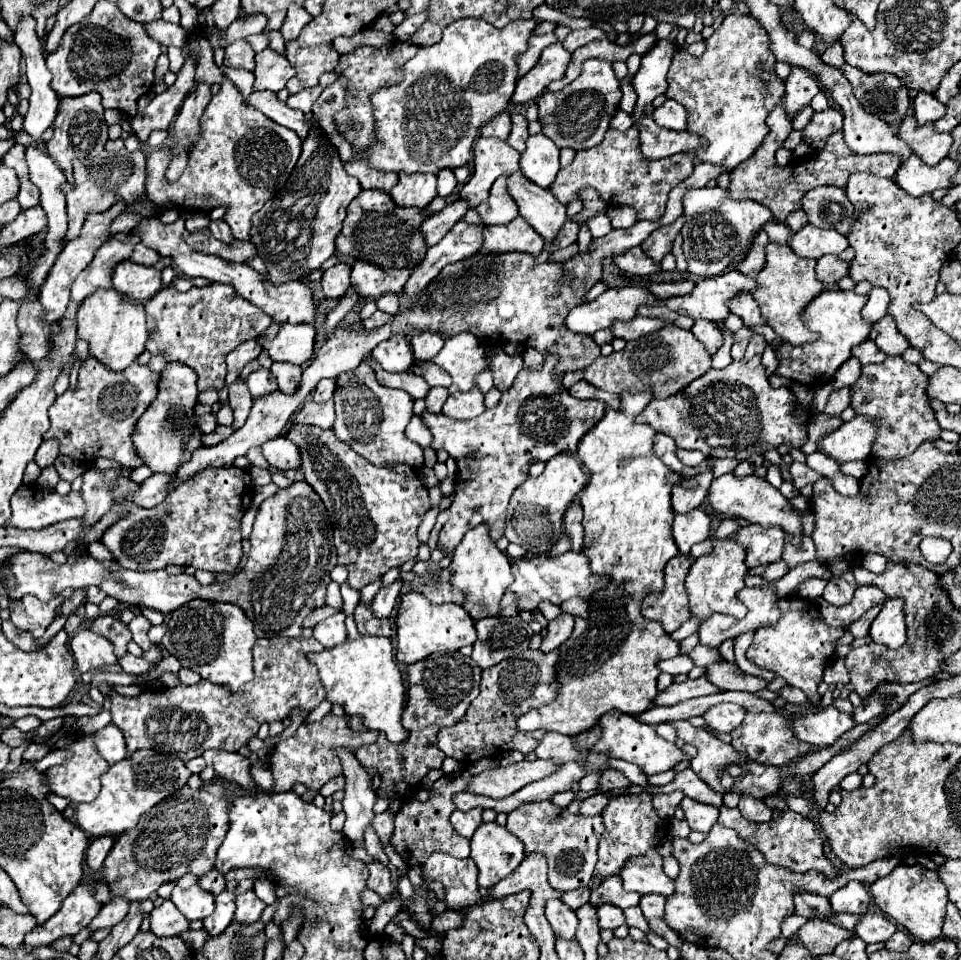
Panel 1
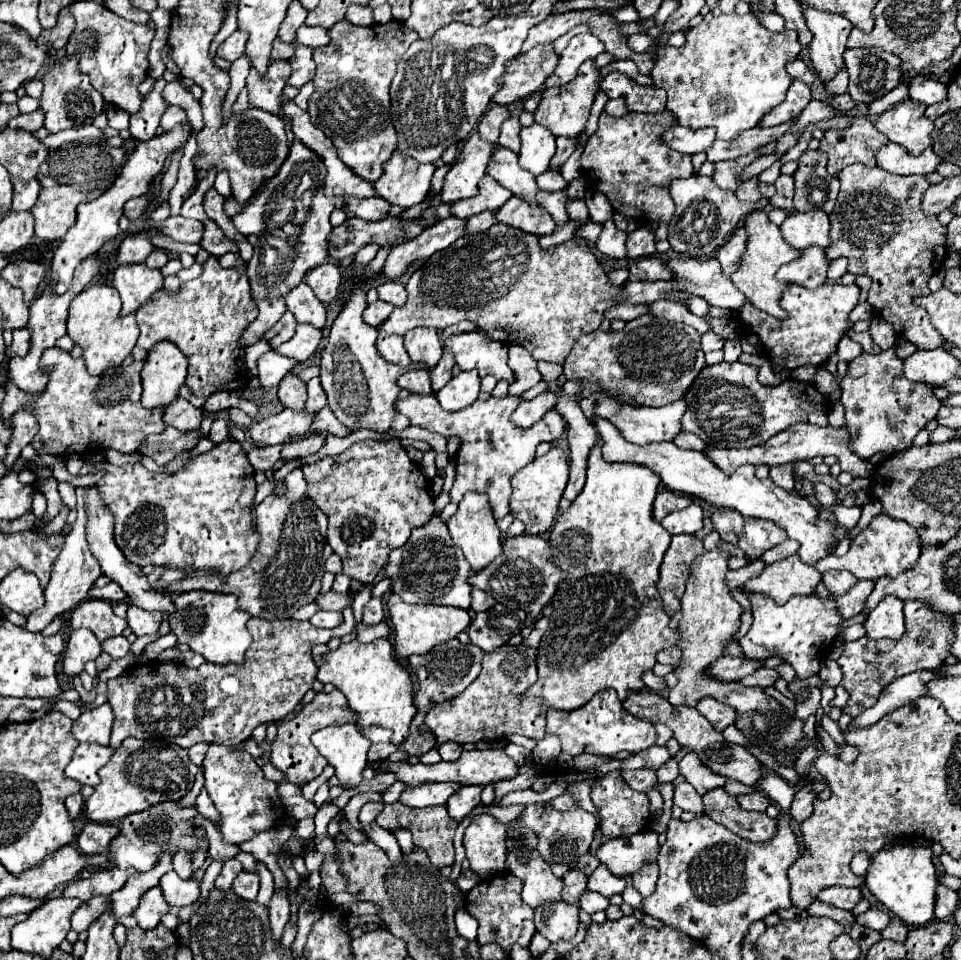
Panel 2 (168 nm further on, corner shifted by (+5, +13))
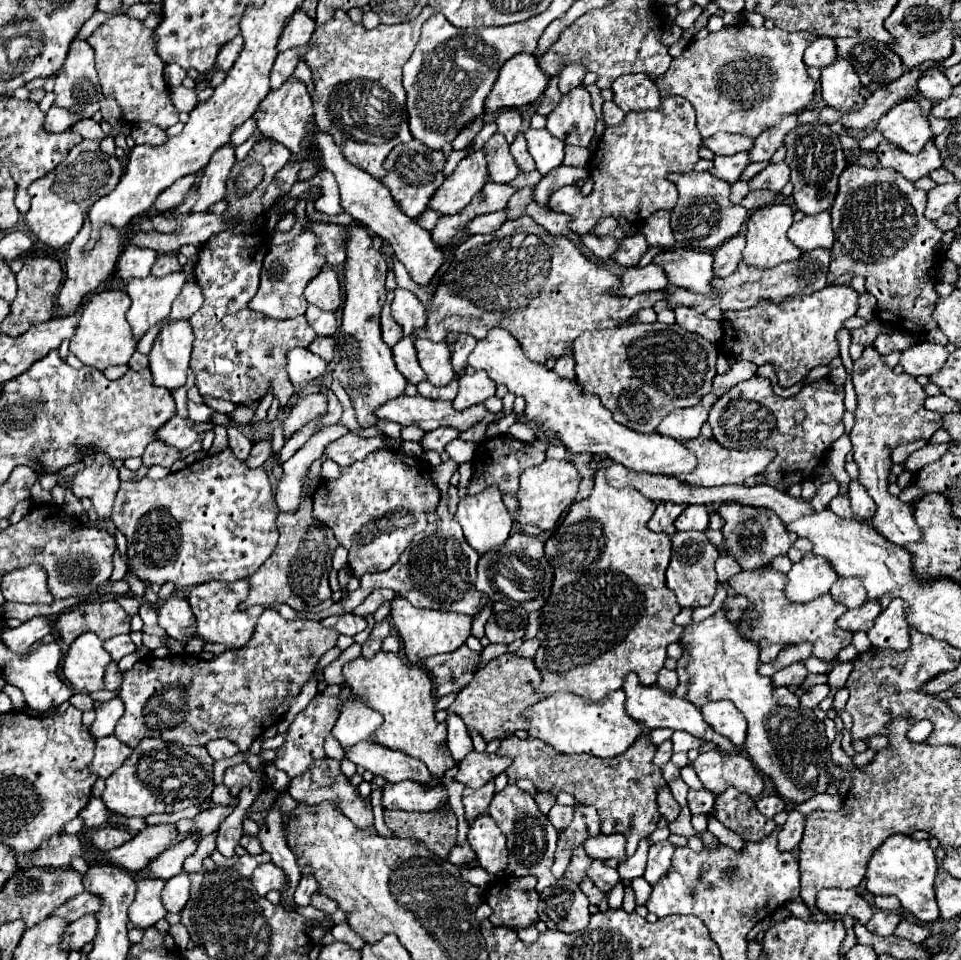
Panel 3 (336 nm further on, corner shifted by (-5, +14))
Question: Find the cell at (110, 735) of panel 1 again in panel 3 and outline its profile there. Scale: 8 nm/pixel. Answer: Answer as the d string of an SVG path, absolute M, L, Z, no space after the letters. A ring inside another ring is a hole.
M118 697L110 699L110 701L104 701L96 709L96 721L88 727L90 735L96 737L96 739L114 735L114 727L116 727L116 723L118 723L118 719L122 715L124 715L124 705L122 705L122 701Z

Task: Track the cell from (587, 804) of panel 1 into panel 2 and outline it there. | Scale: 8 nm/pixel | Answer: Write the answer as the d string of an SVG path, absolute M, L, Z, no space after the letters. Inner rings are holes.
M562 794L562 796L554 798L554 800L550 800L550 806L554 806L560 812L566 812L566 810L574 808L574 802L572 802L572 796L570 794Z

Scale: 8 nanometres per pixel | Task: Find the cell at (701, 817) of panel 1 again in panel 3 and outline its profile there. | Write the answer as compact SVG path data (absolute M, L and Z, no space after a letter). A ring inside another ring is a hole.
M690 789L688 793L688 807L692 813L704 813L708 815L712 811L714 805L714 793L710 793L708 789Z

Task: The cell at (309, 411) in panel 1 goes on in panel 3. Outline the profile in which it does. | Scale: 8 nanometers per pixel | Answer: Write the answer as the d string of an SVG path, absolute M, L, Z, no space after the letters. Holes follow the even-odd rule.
M262 439L258 443L254 443L250 457L246 459L248 467L260 467L264 465L264 461L268 461L272 457L272 441L270 439Z

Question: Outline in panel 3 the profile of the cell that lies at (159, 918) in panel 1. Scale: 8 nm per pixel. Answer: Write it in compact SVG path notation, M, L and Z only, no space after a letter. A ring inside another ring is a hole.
M138 879L136 899L128 909L128 917L136 929L146 929L156 925L160 919L166 917L166 907L162 905L162 887L164 881L144 881Z

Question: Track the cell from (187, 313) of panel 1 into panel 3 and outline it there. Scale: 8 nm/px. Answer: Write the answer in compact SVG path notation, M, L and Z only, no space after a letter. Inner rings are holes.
M258 141L248 157L232 167L226 193L226 201L230 207L226 213L242 215L242 221L240 225L236 225L236 229L226 229L224 233L210 237L208 245L198 251L200 259L194 273L196 283L204 293L204 303L190 317L190 325L196 335L190 367L196 373L196 387L204 397L226 399L236 405L252 405L266 395L268 385L272 383L274 397L280 399L280 405L286 405L294 395L294 387L288 381L284 357L288 349L308 347L308 343L316 337L304 315L288 320L274 320L266 319L262 317L262 313L248 309L248 301L258 291L262 259L268 251L266 243L270 243L270 235L264 227L266 213L260 213L260 197L288 159L290 151L284 145L264 145L264 141ZM252 163L262 163L266 175L254 191L238 195L236 177Z

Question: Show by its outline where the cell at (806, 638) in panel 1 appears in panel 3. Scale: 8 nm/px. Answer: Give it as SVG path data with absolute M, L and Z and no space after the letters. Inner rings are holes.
M764 567L758 571L742 571L730 577L728 585L738 593L748 597L750 607L740 621L740 633L744 637L752 637L760 643L760 661L770 663L778 657L778 653L788 645L798 643L812 643L812 655L822 661L836 659L838 651L852 643L852 633L844 631L836 625L838 617L846 611L844 605L832 599L830 593L820 595L810 603L788 603L784 597L784 575L770 575L778 573L772 567Z

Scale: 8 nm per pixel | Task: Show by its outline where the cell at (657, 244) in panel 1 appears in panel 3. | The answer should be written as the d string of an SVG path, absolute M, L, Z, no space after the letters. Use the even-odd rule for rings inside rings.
M636 233L632 237L624 237L622 243L620 243L620 249L616 251L616 255L612 255L614 261L618 261L620 265L626 265L626 267L636 267L638 261L642 259L642 255L646 253L648 249L648 243L646 243L646 237L642 233Z

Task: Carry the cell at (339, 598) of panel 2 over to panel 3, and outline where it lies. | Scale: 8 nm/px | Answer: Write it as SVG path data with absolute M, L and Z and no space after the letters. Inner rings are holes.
M376 589L376 591L372 591L372 593L354 609L354 615L366 617L366 615L374 613L384 601L390 601L390 599L394 599L394 597L396 597L396 593L392 593L390 589Z

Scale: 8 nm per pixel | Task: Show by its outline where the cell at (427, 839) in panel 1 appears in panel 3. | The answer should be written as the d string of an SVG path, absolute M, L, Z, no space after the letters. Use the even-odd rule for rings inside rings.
M440 807L434 811L384 811L386 825L396 833L396 837L424 841L426 847L440 859L448 859L450 849L456 845L458 823L450 807Z

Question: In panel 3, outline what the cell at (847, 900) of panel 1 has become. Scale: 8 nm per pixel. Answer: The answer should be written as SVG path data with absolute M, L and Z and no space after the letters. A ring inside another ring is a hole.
M822 889L816 897L816 907L826 913L846 913L866 925L874 909L856 889Z

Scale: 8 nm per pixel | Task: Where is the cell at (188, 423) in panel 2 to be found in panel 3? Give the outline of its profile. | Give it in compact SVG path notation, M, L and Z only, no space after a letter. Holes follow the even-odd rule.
M174 415L166 425L162 425L162 429L160 429L160 433L156 433L156 437L160 441L168 441L168 445L174 445L176 449L188 449L198 439L194 425L196 423L192 419Z

